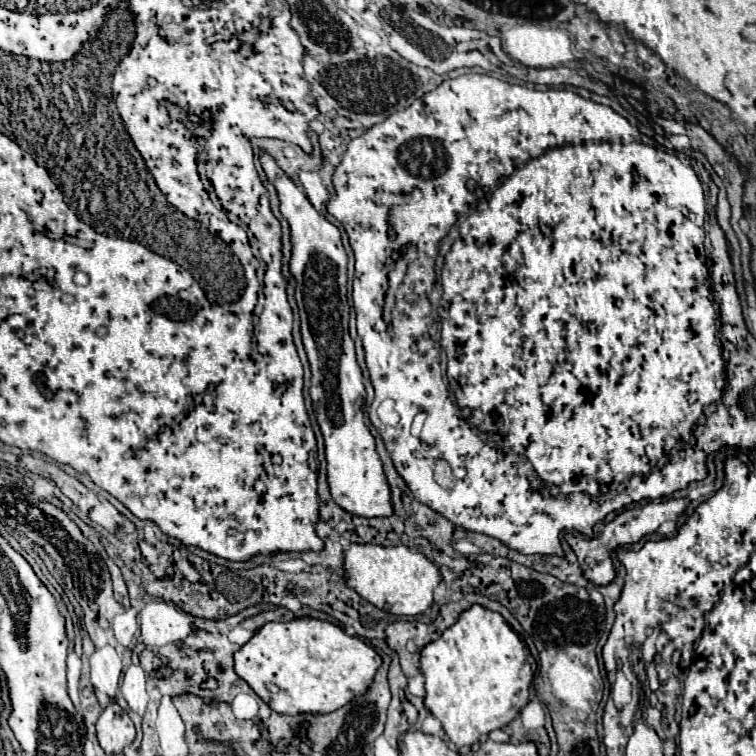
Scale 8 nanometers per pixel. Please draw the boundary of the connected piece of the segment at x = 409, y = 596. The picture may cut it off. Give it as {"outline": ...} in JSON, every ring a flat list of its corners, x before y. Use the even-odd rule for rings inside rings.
{"outline":[[352,542,348,550,344,550,344,580,346,584,358,592,364,600,374,604,380,610,402,614,402,616,416,616,430,608,432,604,432,592,440,584,440,572,438,568,418,550,410,550,406,546,380,546,380,544,356,544]]}

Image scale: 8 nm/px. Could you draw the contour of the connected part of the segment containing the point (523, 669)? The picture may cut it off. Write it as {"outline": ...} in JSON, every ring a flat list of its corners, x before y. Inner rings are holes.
{"outline":[[474,604,462,610,458,622,446,628,438,640,422,648,420,670,426,678,426,708,442,722,450,742,462,748,518,716,528,704,536,660,502,614]]}

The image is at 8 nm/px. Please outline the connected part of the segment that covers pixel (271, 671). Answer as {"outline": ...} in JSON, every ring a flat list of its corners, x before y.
{"outline":[[308,616,290,622,266,622,238,652,234,652,234,672,278,714,334,712,368,690,380,664,382,658,358,636,348,636,340,626]]}

